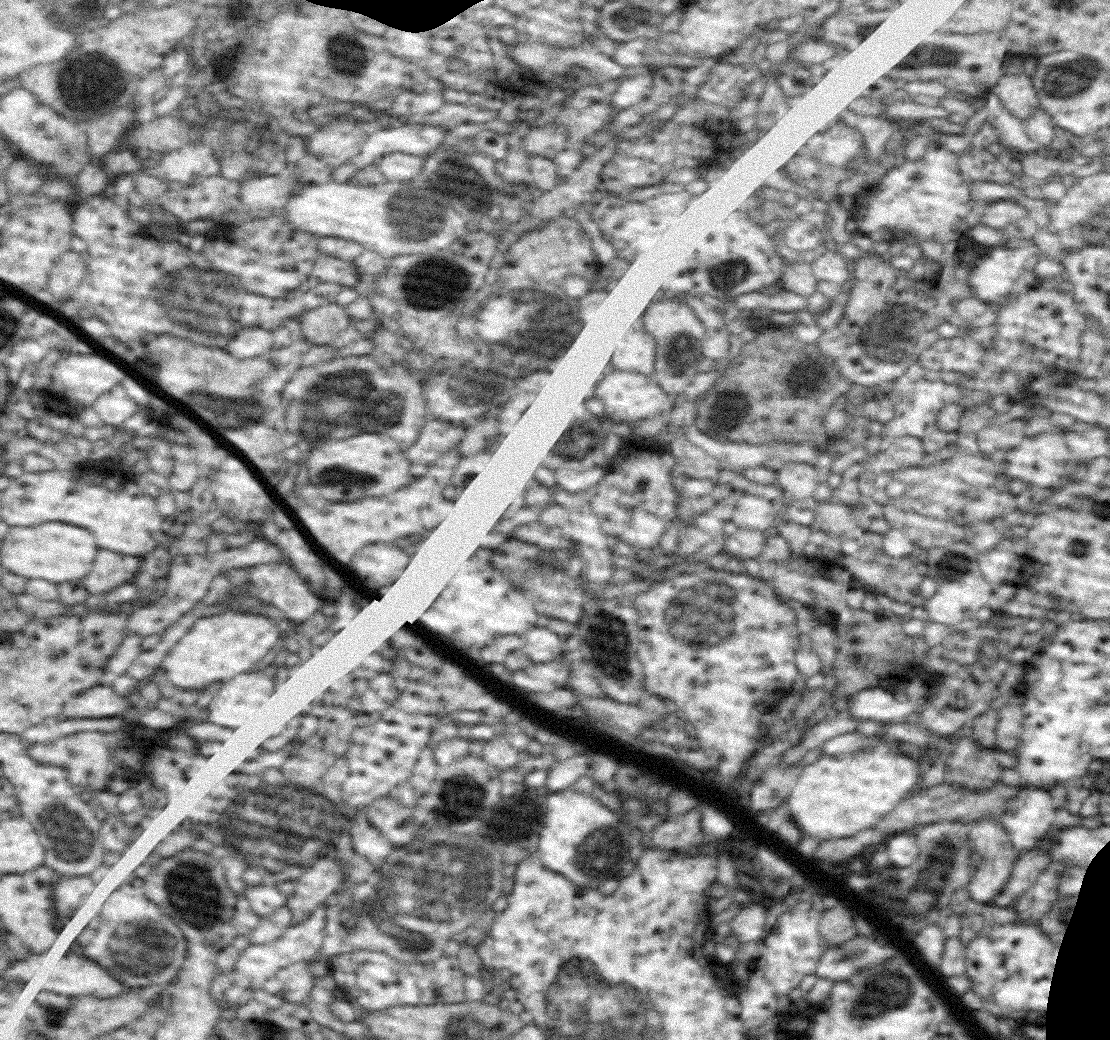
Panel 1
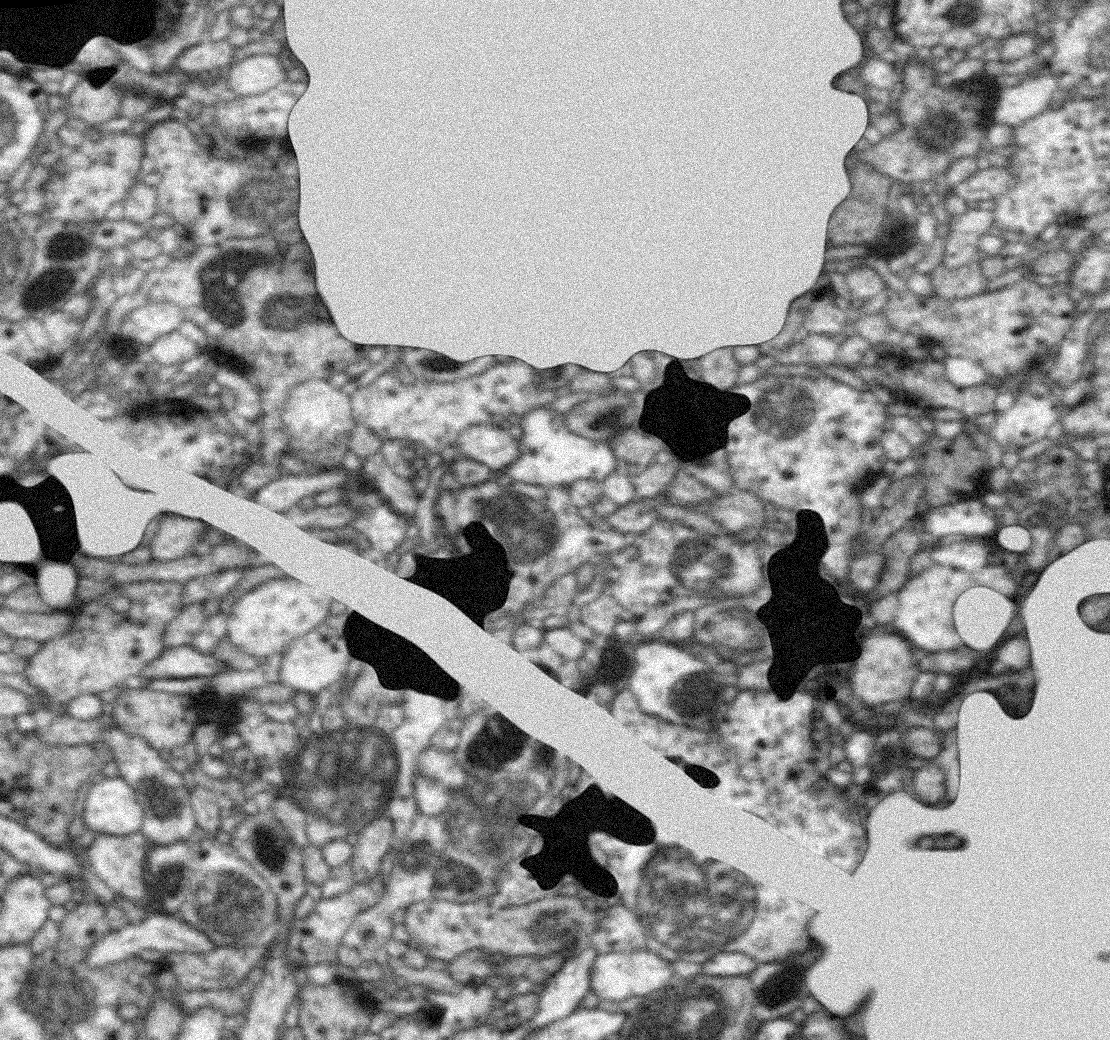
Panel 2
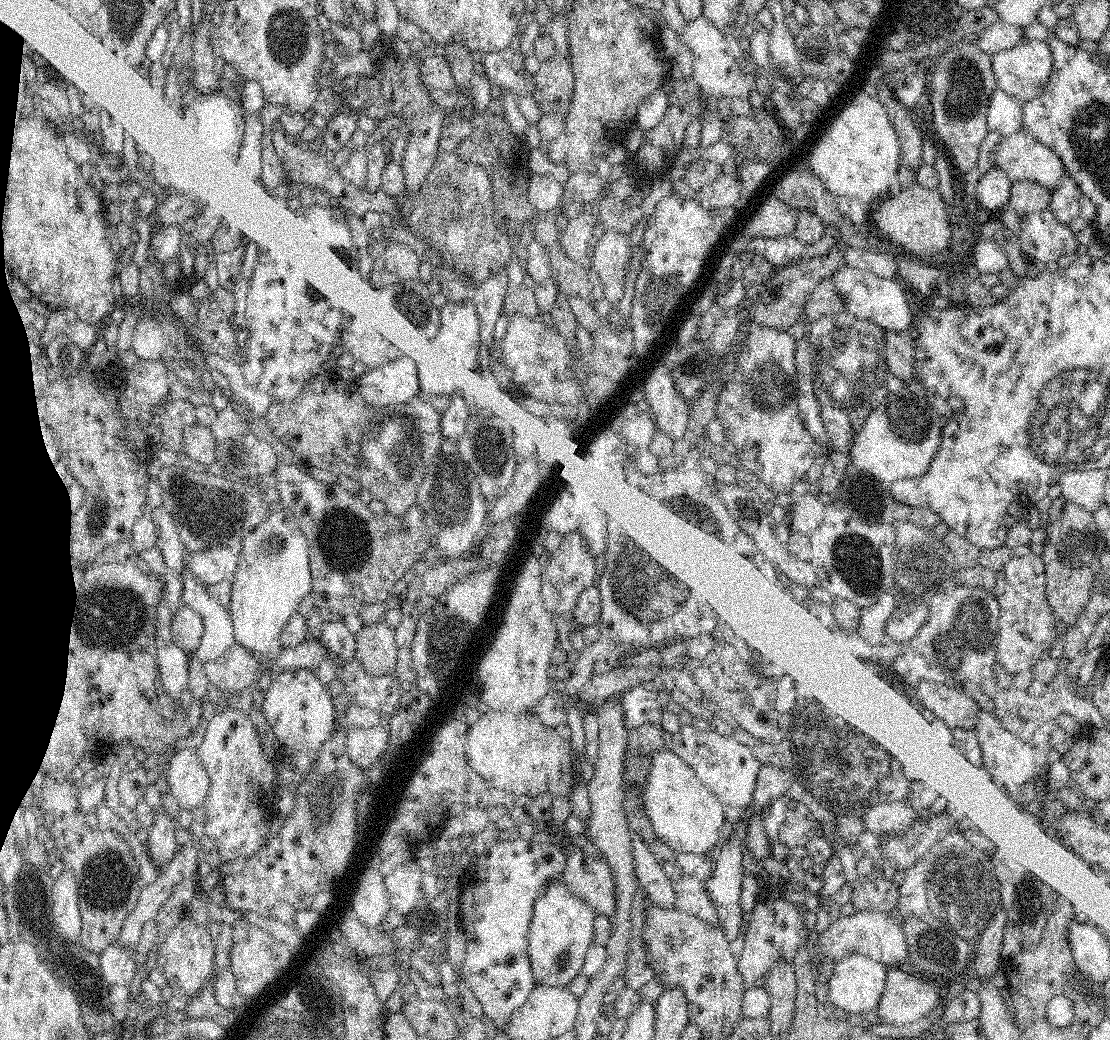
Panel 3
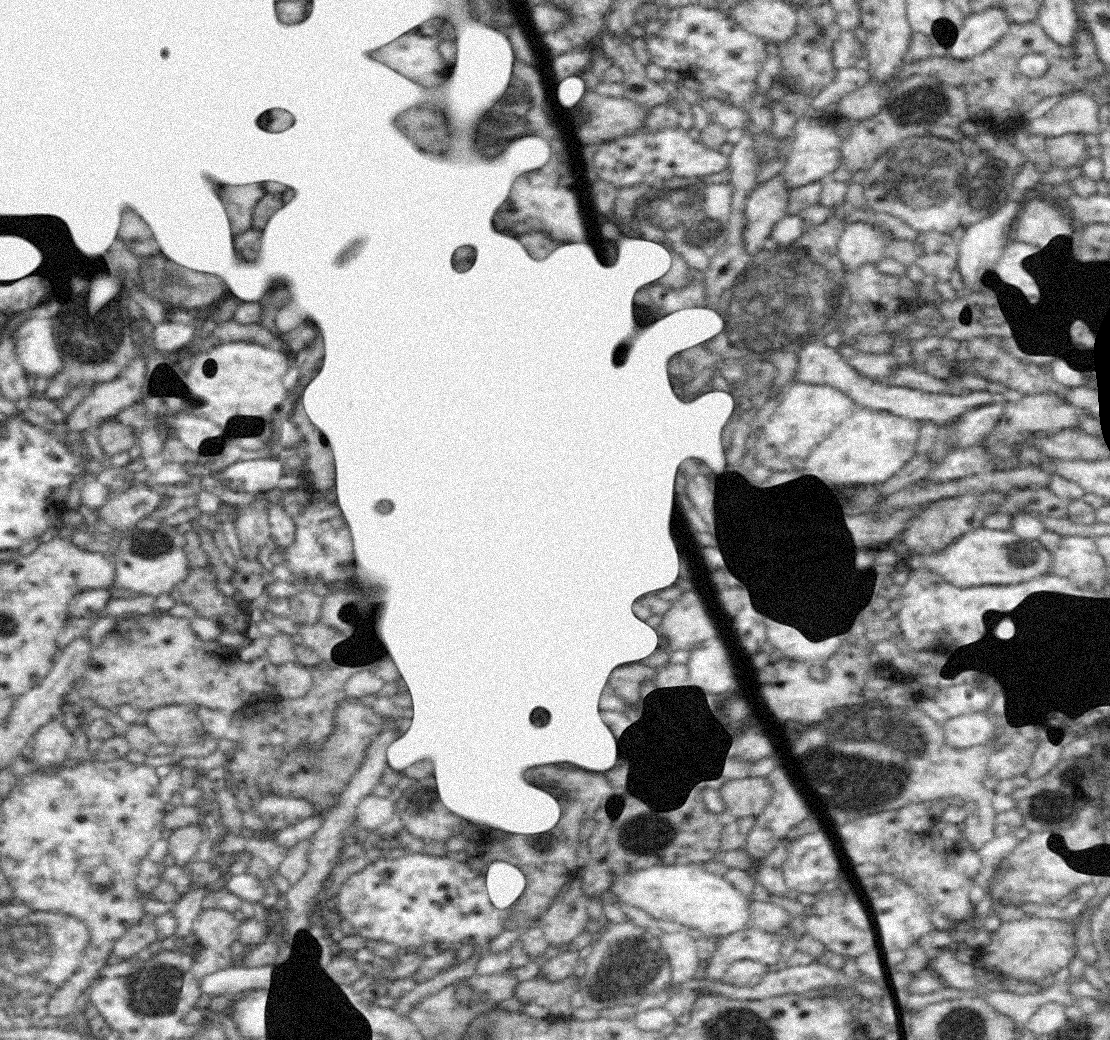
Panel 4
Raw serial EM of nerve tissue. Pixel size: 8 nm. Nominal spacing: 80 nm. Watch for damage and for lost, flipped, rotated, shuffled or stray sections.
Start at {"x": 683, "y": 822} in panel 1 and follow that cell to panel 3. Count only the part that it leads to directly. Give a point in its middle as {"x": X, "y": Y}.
{"x": 900, "y": 349}

